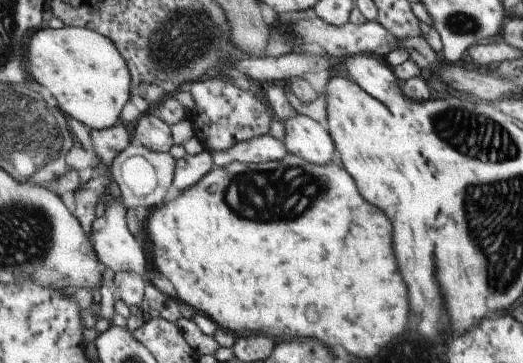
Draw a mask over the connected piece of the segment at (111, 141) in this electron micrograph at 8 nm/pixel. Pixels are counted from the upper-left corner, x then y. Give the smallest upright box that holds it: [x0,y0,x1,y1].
[91,121,134,169]

